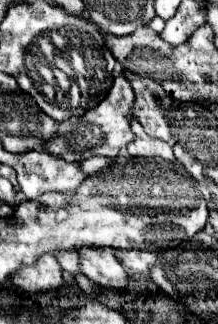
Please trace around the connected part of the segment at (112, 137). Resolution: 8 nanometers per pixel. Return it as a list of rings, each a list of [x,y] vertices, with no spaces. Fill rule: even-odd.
[[[121,74],[115,78],[113,88],[109,94],[99,102],[99,106],[87,110],[83,118],[69,118],[61,122],[59,134],[51,138],[47,152],[53,156],[61,156],[65,160],[87,160],[91,156],[109,156],[115,158],[121,152],[125,152],[127,144],[135,140],[135,132],[131,130],[131,120],[133,120],[133,100],[135,92],[131,88],[131,82]]]

